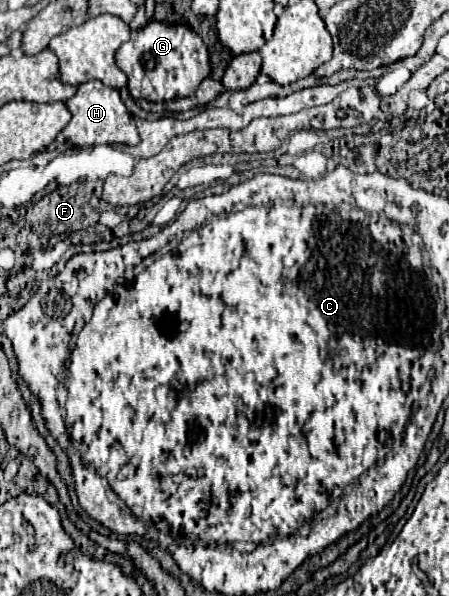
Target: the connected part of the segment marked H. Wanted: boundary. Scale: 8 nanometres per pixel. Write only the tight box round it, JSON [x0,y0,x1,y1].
[62,81,138,147]

